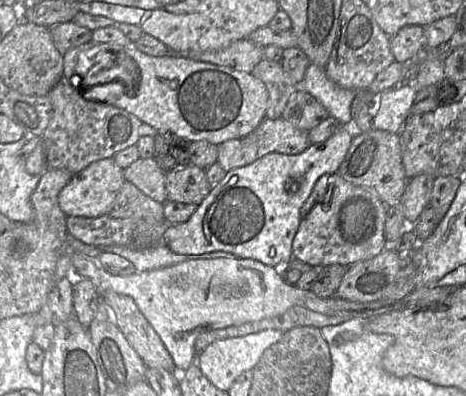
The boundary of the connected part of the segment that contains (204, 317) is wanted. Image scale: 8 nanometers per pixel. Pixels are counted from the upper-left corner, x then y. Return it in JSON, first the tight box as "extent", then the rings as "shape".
{"extent":[66,251,314,373],"shape":[[[68,251],[66,255],[76,276],[92,280],[100,291],[111,290],[135,301],[170,353],[175,369],[181,373],[197,363],[195,341],[201,333],[275,317],[314,296],[310,291],[287,283],[278,269],[249,258],[187,260],[160,269],[118,276],[82,253]]]}

